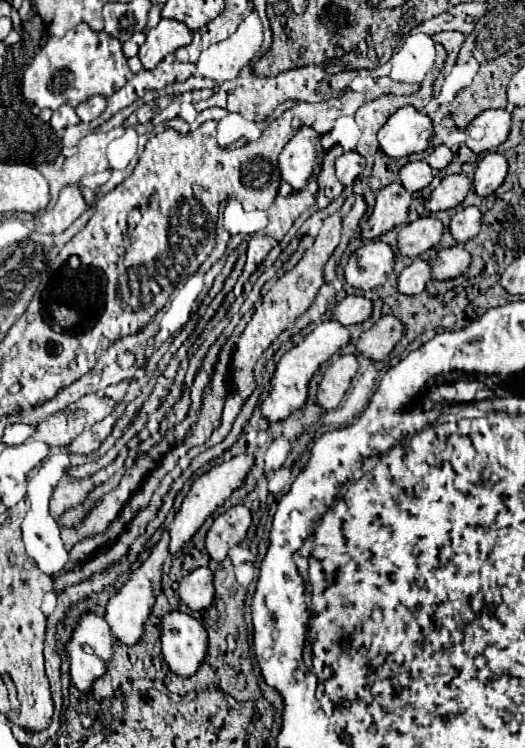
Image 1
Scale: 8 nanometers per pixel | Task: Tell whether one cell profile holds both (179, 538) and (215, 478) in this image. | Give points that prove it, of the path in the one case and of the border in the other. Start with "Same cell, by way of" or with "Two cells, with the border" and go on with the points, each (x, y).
Same cell, by way of (195, 508)

